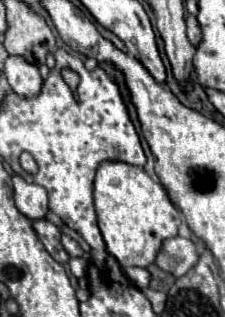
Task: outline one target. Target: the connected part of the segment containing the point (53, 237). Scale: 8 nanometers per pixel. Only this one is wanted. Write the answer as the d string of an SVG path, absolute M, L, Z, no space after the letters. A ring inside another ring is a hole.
M37 219L37 221L31 221L39 241L45 245L45 249L49 251L49 255L57 261L57 263L67 263L69 261L69 255L67 251L61 247L61 231L57 225L49 223L47 219Z

